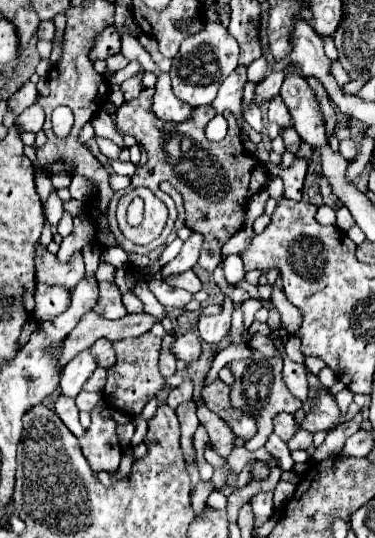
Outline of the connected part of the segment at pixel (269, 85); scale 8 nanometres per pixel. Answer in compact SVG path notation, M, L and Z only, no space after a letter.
M286 69L280 71L280 73L276 73L276 75L268 75L264 79L264 85L256 87L256 91L254 91L254 103L260 105L260 103L270 101L272 97L276 97L278 91L280 91L280 85L284 81L284 75L286 75Z

